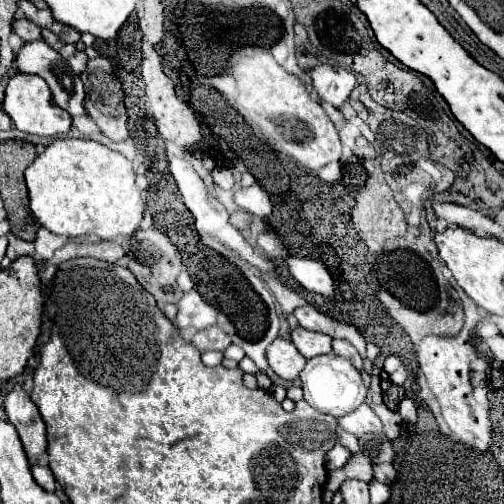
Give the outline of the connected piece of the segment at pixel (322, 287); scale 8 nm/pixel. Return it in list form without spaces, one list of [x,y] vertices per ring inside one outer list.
[[[291,256],[287,260],[291,276],[309,292],[317,292],[325,298],[335,298],[335,288],[333,280],[327,280],[327,274],[323,274],[323,264],[307,258],[297,258]]]

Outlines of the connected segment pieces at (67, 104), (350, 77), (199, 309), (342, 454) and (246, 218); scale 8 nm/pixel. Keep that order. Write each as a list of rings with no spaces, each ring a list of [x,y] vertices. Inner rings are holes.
[[[39,40],[39,42],[27,42],[17,52],[15,64],[19,72],[41,76],[49,84],[57,106],[67,110],[71,116],[85,116],[87,112],[83,106],[85,98],[83,82],[71,70],[71,66],[67,66],[67,62],[59,60],[63,60],[61,54],[55,52],[45,40]]]
[[[319,64],[311,68],[311,78],[319,98],[333,104],[335,108],[341,108],[341,104],[349,98],[351,90],[357,84],[357,78],[353,72],[345,68],[335,68],[329,64]]]
[[[195,290],[183,294],[183,298],[177,304],[177,326],[193,326],[197,330],[205,330],[217,322],[217,310],[207,304]]]
[[[335,444],[335,446],[327,452],[327,470],[337,470],[337,468],[341,468],[341,466],[347,462],[349,456],[351,456],[351,454],[347,452],[347,448],[343,448],[341,444]]]
[[[237,210],[237,212],[231,214],[231,224],[233,224],[235,228],[243,230],[243,228],[247,228],[247,226],[251,224],[251,214],[245,212],[245,210]]]

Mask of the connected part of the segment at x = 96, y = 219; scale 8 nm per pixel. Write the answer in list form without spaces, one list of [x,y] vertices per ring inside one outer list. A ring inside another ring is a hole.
[[[77,138],[53,140],[25,170],[29,208],[43,228],[69,238],[129,238],[141,228],[145,200],[135,184],[131,162],[115,150]]]

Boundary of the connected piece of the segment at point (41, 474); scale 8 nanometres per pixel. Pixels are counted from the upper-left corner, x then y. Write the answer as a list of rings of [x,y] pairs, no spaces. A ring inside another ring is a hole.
[[[35,464],[35,466],[31,466],[31,472],[33,472],[35,482],[37,482],[41,488],[45,488],[47,492],[55,492],[55,478],[53,478],[49,466],[45,466],[45,464]]]

